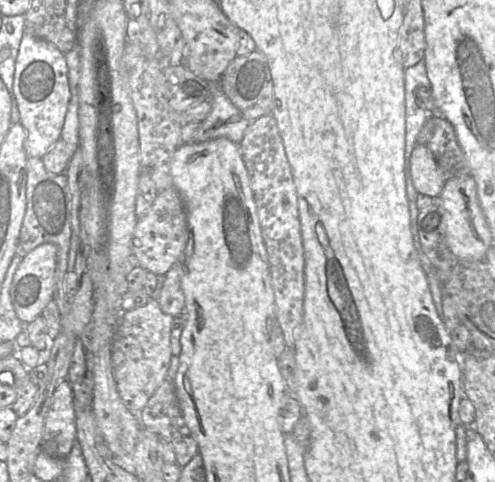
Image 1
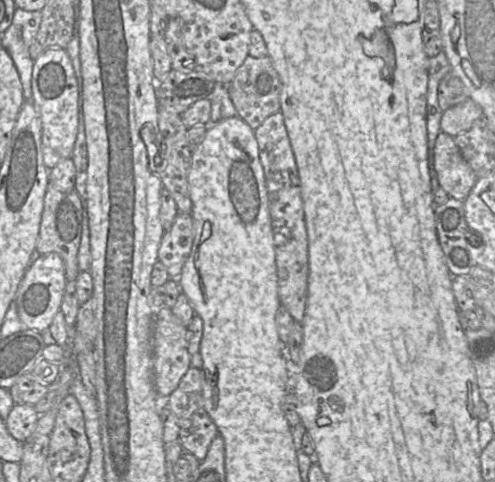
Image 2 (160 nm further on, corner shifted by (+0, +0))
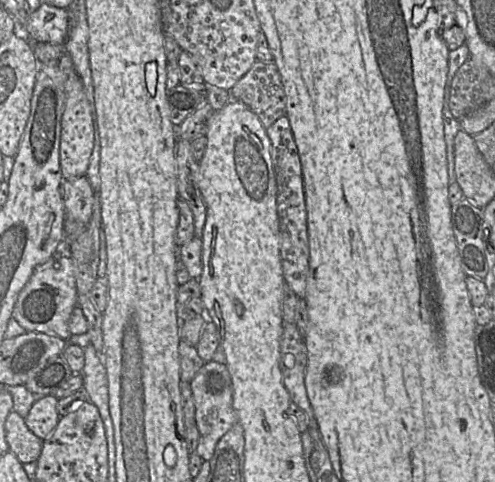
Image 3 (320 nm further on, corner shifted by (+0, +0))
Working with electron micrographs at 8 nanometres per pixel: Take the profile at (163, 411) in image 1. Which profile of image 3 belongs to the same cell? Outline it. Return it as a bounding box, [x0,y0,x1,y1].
[190,361,237,461]

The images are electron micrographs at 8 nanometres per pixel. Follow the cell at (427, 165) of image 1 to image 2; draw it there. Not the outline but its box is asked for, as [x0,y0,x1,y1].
[433,132,478,201]

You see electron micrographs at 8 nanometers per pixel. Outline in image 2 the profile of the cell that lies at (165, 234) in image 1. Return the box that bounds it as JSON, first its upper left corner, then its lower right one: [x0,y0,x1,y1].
[158,213,194,279]

